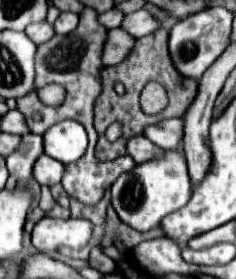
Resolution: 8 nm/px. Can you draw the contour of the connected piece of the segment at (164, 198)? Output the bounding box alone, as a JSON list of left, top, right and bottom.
[112,150,192,232]

